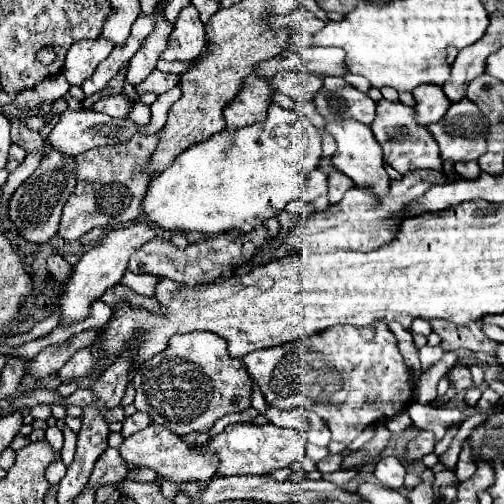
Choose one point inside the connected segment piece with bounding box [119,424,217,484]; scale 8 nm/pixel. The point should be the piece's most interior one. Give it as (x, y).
(157, 448)

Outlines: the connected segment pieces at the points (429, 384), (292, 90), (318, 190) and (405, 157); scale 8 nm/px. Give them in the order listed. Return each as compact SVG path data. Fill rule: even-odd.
M445 352L443 358L441 358L437 364L433 364L425 374L421 374L421 378L419 378L419 382L417 382L415 400L421 402L421 404L427 404L429 400L433 400L433 398L437 396L437 382L439 382L439 378L441 378L443 374L447 374L449 368L451 368L455 362L457 362L457 354L451 352L451 356L449 356L449 354ZM427 392L429 392L429 396L427 396Z
M283 71L273 76L273 86L277 86L281 94L287 94L295 102L313 100L322 85L322 79L305 71Z
M317 168L309 174L309 184L307 184L301 200L303 202L313 202L321 194L327 194L327 176Z
M379 100L377 102L377 116L371 124L375 140L383 148L383 160L391 164L399 174L409 174L419 168L433 168L441 170L441 156L439 156L439 146L435 144L435 138L431 132L427 132L427 126L421 126L415 118L415 108L405 106L401 102L389 102L389 100Z

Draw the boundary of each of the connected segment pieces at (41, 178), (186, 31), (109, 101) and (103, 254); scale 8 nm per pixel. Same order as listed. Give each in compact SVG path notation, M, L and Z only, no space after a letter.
M51 148L51 152L43 156L39 168L11 196L11 222L17 226L19 234L29 242L47 242L51 236L57 234L61 208L69 200L71 192L75 192L75 158L63 156L63 152Z
M189 4L177 16L175 32L171 32L167 50L161 54L161 60L195 60L205 52L205 48L205 28L199 20L197 8Z
M107 96L107 98L101 98L99 102L95 102L93 110L95 112L105 112L105 114L115 116L115 118L121 118L121 116L129 114L131 104L123 96Z
M135 222L135 224L129 224L127 228L117 228L117 230L109 230L107 236L101 240L99 246L91 248L89 252L85 252L79 260L79 264L73 268L73 276L67 284L67 288L63 290L61 298L59 298L59 314L61 314L61 320L59 324L61 326L71 326L71 324L77 324L77 322L83 322L85 318L89 318L89 312L91 312L91 302L95 302L97 298L101 298L101 294L119 284L119 280L123 278L125 270L127 270L127 262L129 262L129 256L145 242L153 240L155 238L155 230L143 222Z

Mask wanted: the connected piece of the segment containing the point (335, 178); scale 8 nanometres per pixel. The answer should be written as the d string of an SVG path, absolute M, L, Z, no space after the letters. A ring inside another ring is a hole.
M341 172L329 174L329 200L331 200L333 204L337 204L337 202L343 198L343 194L345 194L347 190L351 190L353 186L355 186L355 182L353 182L349 176L345 176L345 174L341 174Z

